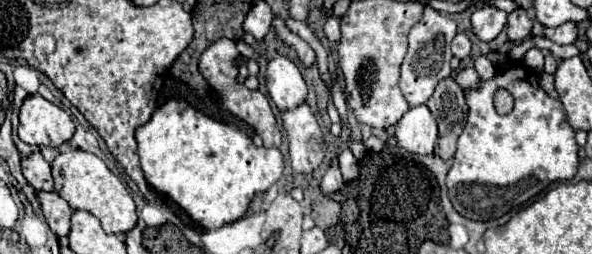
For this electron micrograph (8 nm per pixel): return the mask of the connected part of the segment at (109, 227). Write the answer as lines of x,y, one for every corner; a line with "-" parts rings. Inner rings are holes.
83,149
59,153
55,157
55,161
51,163
51,173
53,173
53,181
55,181
55,191
73,209
83,209
83,211
93,213
101,221
101,227
107,233
115,233
115,235
127,233
127,231
131,231
131,227
135,227
137,213
135,213
133,197
97,155
83,151

